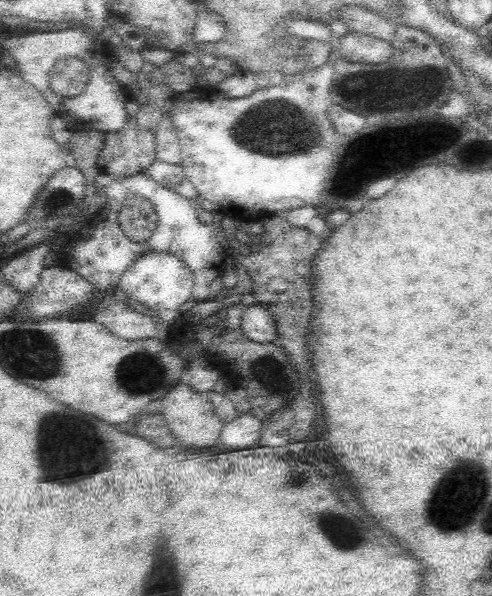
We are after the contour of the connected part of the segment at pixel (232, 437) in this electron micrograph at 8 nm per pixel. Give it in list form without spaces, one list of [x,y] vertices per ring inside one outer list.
[[[252,412],[240,413],[223,426],[218,444],[222,450],[245,449],[259,444],[262,421]]]

